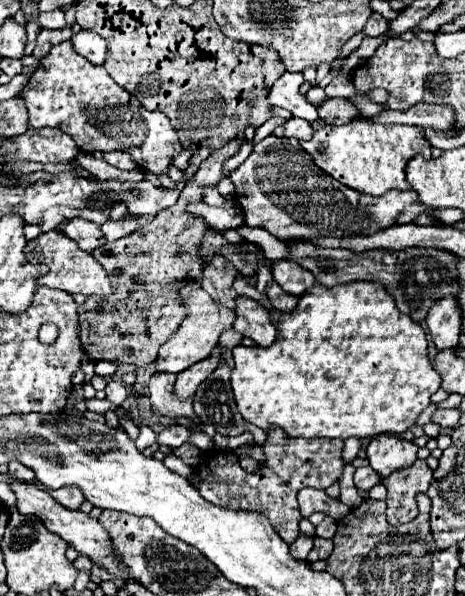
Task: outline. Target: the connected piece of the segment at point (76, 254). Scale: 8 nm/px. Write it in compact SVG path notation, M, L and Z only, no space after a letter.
M47 231L31 239L25 245L25 257L31 263L45 263L49 267L49 271L39 279L39 285L61 289L67 293L83 293L83 295L109 295L111 293L109 275L105 273L101 263L97 263L97 259L91 253L81 251L81 247L73 243L73 239L69 239L61 231Z

